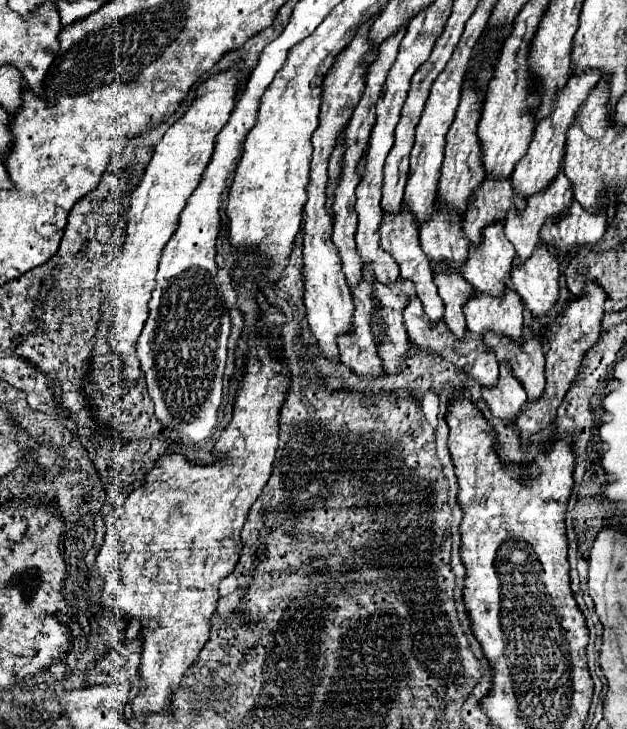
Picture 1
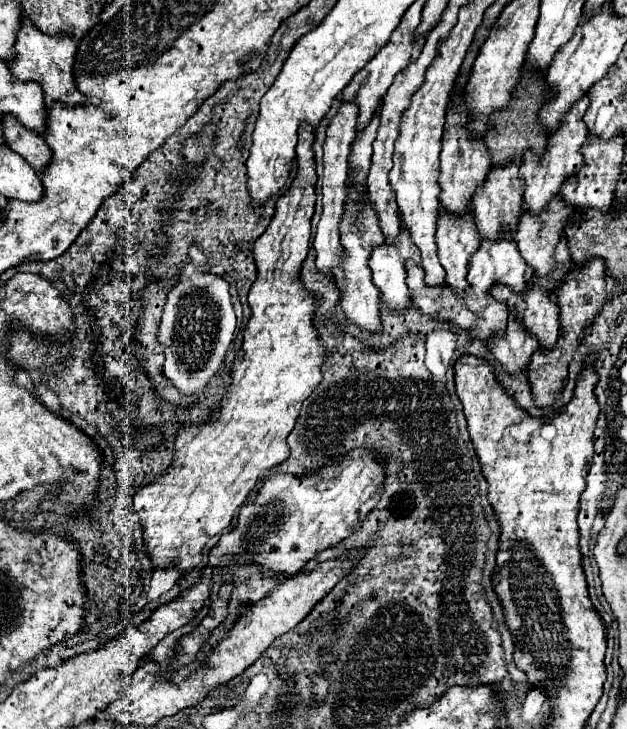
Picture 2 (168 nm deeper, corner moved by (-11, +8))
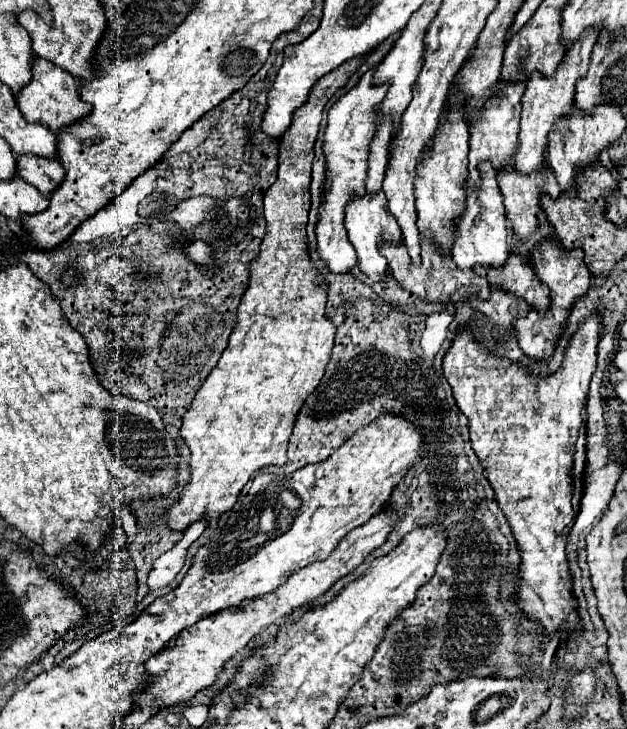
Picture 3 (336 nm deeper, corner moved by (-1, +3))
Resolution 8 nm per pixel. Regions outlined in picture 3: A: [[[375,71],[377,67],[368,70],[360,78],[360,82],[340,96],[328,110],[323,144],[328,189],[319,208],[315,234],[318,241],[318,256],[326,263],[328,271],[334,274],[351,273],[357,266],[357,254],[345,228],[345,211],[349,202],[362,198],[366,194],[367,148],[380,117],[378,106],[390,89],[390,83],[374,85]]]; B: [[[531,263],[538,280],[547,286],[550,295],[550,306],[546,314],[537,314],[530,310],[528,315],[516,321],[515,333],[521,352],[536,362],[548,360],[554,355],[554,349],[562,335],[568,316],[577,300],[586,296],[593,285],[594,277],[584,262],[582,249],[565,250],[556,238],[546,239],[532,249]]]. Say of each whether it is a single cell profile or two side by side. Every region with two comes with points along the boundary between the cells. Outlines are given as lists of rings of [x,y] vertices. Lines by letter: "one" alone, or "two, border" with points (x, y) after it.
A: one
B: one

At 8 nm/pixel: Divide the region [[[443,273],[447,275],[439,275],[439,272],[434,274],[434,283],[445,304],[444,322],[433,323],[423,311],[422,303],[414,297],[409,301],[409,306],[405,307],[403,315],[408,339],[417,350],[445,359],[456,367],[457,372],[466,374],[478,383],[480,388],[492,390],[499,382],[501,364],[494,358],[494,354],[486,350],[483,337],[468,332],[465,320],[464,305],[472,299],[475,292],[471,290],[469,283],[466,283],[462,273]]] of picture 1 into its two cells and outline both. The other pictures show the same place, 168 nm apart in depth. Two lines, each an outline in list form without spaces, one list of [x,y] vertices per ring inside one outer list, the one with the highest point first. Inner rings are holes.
[[[443,272],[447,275],[434,274],[434,283],[438,293],[445,304],[444,322],[449,328],[454,339],[463,341],[467,337],[468,328],[466,325],[464,305],[472,299],[475,294],[469,283],[466,283],[462,273]]]
[[[417,297],[409,301],[409,306],[405,307],[403,315],[403,324],[405,326],[408,339],[412,346],[417,350],[426,354],[433,354],[438,358],[445,359],[446,362],[452,363],[456,367],[457,372],[466,374],[482,389],[492,390],[497,385],[500,378],[500,362],[494,358],[494,354],[486,350],[483,337],[469,333],[463,341],[454,339],[450,334],[449,328],[445,326],[445,322],[433,323],[427,314],[423,311],[422,303]]]

